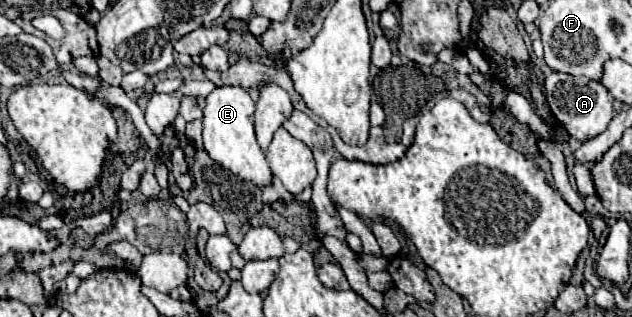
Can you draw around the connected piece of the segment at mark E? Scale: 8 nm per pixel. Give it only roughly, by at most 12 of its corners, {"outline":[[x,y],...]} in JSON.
{"outline":[[216,87],[204,107],[212,161],[256,187],[272,171],[254,135],[254,101]]}

